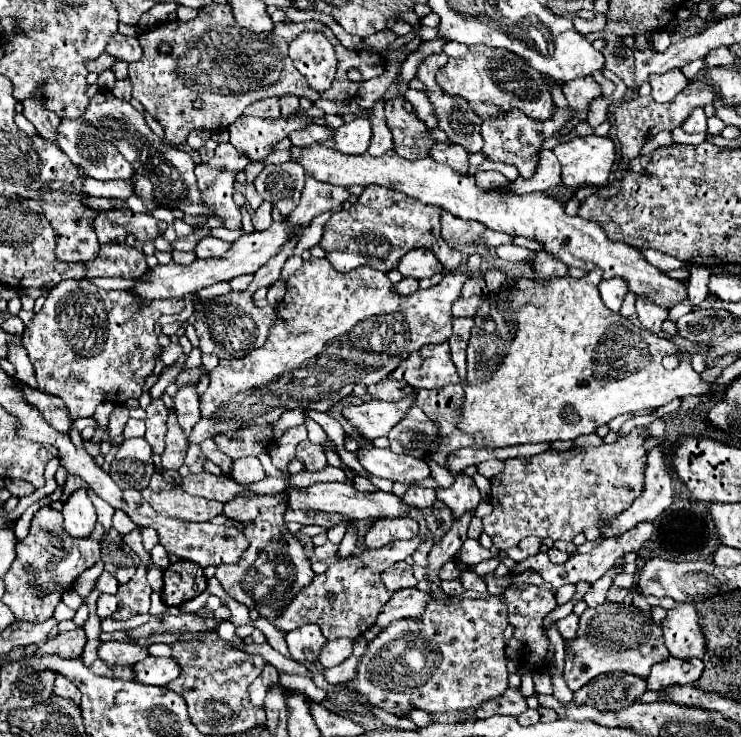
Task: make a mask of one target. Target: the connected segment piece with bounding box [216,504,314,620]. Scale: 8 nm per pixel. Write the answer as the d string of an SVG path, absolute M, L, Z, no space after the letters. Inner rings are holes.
M286 504L262 508L254 524L242 524L250 546L246 548L238 564L224 564L216 568L216 578L222 582L224 590L234 600L242 602L248 608L254 608L262 618L268 620L274 618L274 612L282 612L282 604L290 604L290 596L294 596L298 588L304 588L314 578L302 544L294 538L292 532L284 528L284 510Z

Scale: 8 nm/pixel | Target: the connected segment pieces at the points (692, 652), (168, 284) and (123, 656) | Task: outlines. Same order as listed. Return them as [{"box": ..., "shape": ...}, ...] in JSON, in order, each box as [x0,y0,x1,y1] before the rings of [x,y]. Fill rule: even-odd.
[{"box":[662,604,706,660],"shape":[[[676,604],[674,610],[668,610],[662,632],[674,658],[690,660],[706,654],[706,636],[700,628],[700,616],[692,604]]]},{"box":[130,218,292,304],"shape":[[[288,218],[280,220],[280,222],[272,222],[268,230],[262,232],[252,232],[252,234],[244,234],[242,238],[238,238],[232,248],[222,256],[222,258],[212,258],[212,260],[200,260],[196,258],[190,266],[180,266],[176,262],[170,264],[158,264],[154,268],[148,268],[146,276],[148,280],[142,280],[138,284],[134,284],[130,290],[140,298],[138,304],[146,304],[152,300],[168,300],[168,298],[184,298],[186,294],[194,294],[206,286],[212,286],[216,282],[228,282],[236,276],[242,274],[254,274],[258,268],[262,268],[270,258],[274,258],[282,246],[292,238],[292,228],[288,224]]]},{"box":[98,642,146,666],"shape":[[[104,642],[98,648],[98,658],[110,666],[134,666],[138,660],[144,660],[146,656],[146,648],[136,648],[130,642]]]}]

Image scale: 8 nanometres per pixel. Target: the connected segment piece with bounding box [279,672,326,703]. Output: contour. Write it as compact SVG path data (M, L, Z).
M279 672L279 683L286 688L292 688L305 692L308 697L315 702L323 702L326 694L319 689L311 678L298 674L286 674Z

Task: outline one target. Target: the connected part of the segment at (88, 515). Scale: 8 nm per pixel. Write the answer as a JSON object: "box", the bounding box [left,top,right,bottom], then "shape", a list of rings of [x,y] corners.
{"box":[62,490,96,538],"shape":[[[76,490],[70,494],[62,508],[64,532],[72,538],[88,538],[96,524],[96,510],[90,502],[86,490]]]}

